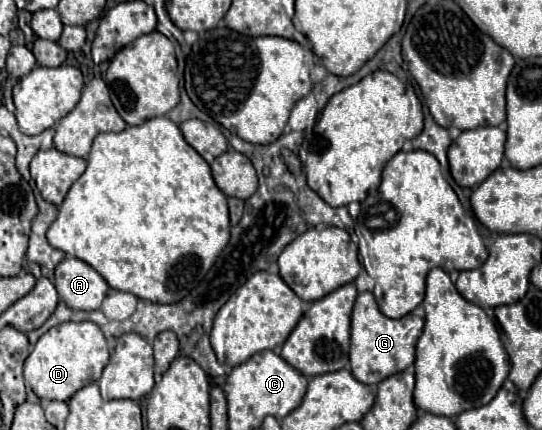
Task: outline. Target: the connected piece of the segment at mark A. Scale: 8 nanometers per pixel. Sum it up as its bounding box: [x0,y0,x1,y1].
[54,258,110,310]

